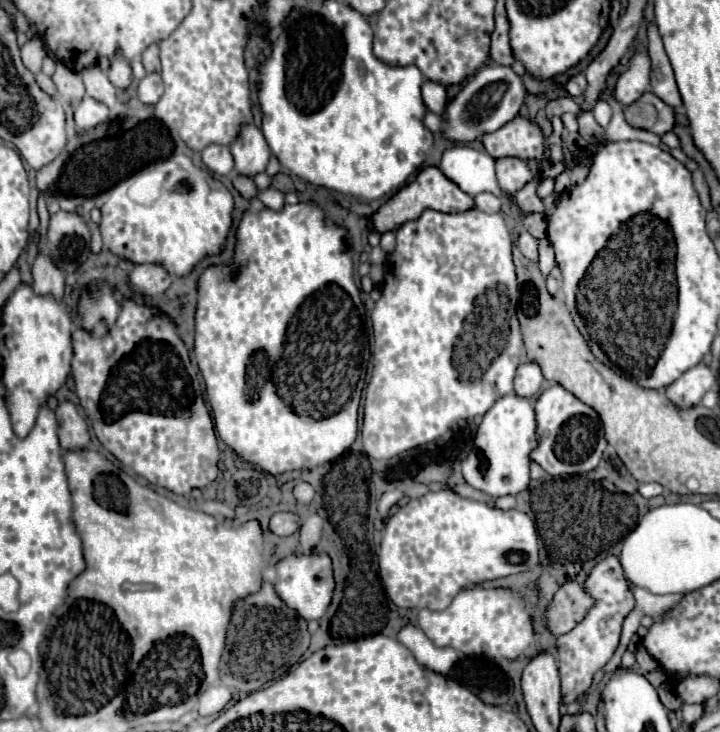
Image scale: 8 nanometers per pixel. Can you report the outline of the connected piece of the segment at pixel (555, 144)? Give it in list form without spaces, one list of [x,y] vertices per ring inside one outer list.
[[[552,118],[552,126],[554,132],[546,138],[546,150],[544,150],[544,158],[550,164],[562,162],[564,160],[564,146],[562,146],[562,132],[564,132],[564,124],[560,118]]]

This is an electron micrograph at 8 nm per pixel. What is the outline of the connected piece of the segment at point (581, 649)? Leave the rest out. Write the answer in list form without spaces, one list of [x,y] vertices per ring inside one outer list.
[[[606,556],[590,570],[588,578],[584,580],[584,590],[592,596],[594,606],[586,612],[580,624],[576,624],[568,634],[556,638],[558,668],[562,680],[562,704],[572,704],[574,700],[578,700],[590,688],[594,674],[608,664],[618,648],[622,622],[634,608],[634,596],[628,588],[616,556]]]

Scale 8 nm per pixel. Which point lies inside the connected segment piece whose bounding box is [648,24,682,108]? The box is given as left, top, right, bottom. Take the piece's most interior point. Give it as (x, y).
(662, 81)

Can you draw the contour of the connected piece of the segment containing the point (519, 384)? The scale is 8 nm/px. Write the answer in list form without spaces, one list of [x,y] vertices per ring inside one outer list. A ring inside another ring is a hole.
[[[526,362],[518,366],[516,378],[514,378],[514,394],[520,398],[532,398],[540,392],[544,384],[544,376],[540,368],[534,362]]]

